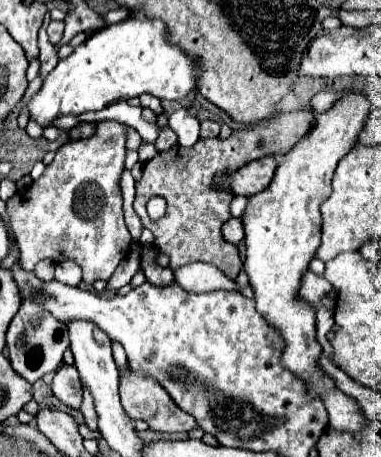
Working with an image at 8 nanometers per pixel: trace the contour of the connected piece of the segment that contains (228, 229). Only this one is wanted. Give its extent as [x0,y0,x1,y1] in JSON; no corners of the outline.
[222,219,244,243]

